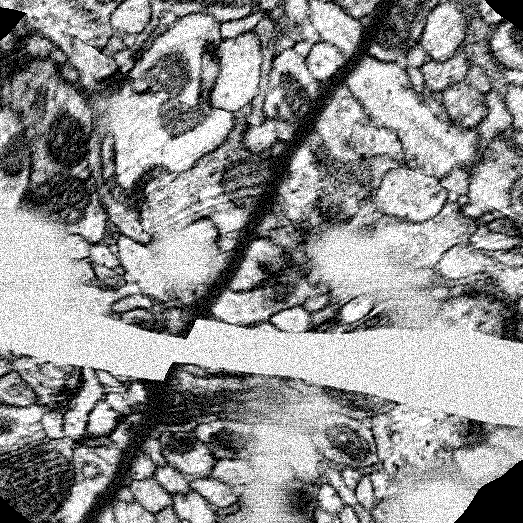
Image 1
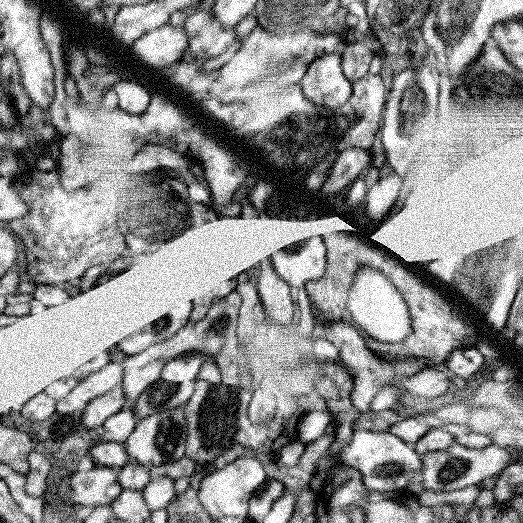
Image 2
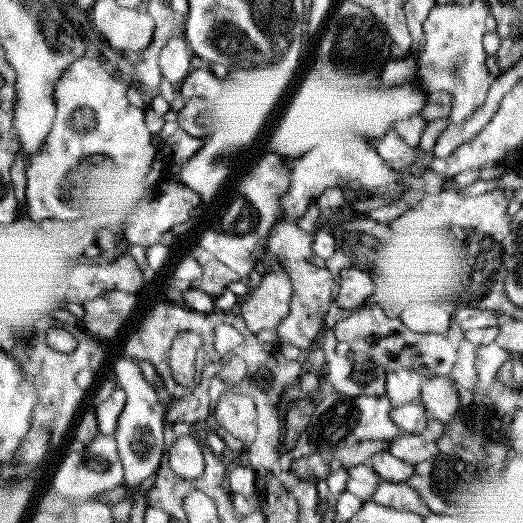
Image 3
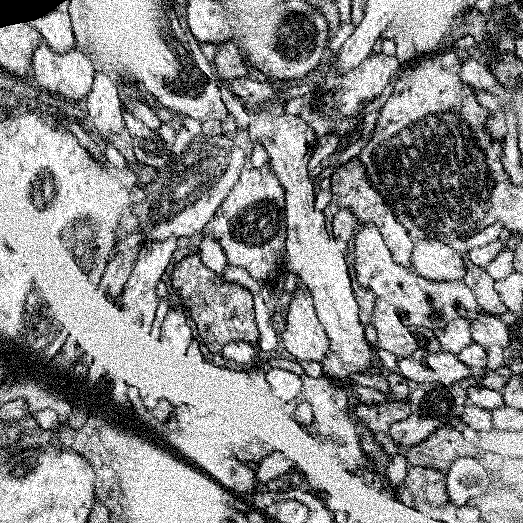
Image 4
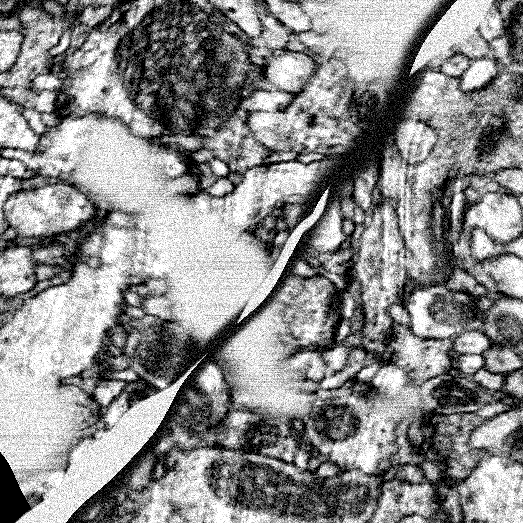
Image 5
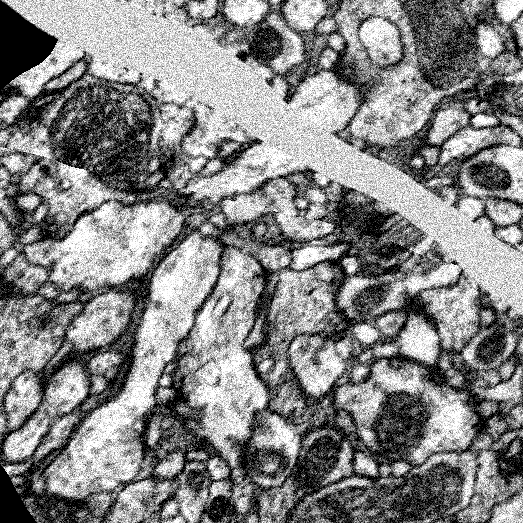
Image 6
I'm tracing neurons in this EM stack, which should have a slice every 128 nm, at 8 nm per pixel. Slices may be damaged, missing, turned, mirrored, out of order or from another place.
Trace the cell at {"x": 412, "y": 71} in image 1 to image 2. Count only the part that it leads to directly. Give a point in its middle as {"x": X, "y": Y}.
{"x": 219, "y": 61}

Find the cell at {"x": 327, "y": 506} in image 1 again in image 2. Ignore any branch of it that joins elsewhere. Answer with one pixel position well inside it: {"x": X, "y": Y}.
{"x": 59, "y": 389}

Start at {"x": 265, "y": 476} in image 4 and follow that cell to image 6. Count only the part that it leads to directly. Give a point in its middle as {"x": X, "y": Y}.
{"x": 434, "y": 6}

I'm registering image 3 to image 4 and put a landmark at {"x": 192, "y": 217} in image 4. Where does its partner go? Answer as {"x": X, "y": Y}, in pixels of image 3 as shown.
{"x": 203, "y": 191}

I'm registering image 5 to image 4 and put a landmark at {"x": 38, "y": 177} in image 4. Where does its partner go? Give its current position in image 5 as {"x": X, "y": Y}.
{"x": 174, "y": 511}

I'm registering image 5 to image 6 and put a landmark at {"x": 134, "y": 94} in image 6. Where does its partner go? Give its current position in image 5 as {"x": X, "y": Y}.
{"x": 235, "y": 44}

